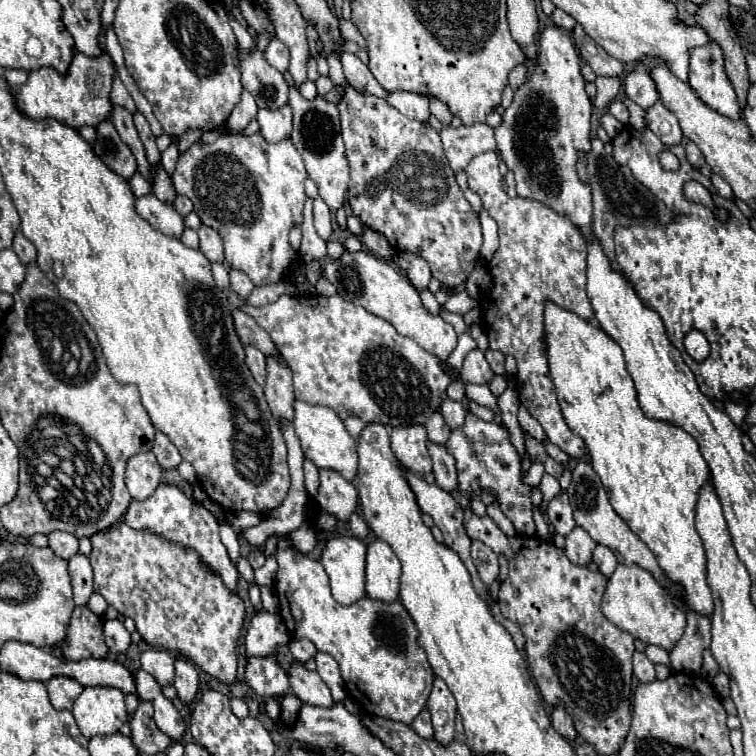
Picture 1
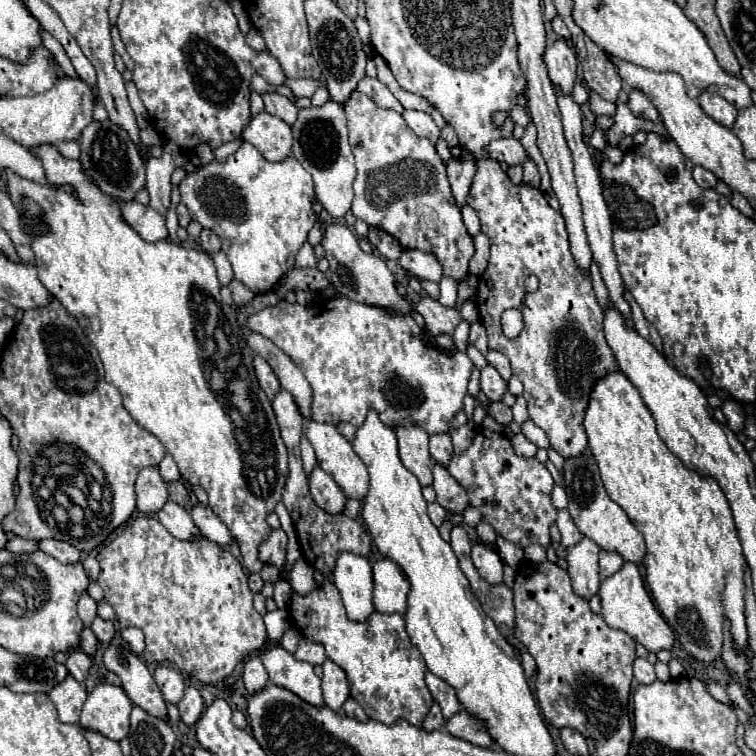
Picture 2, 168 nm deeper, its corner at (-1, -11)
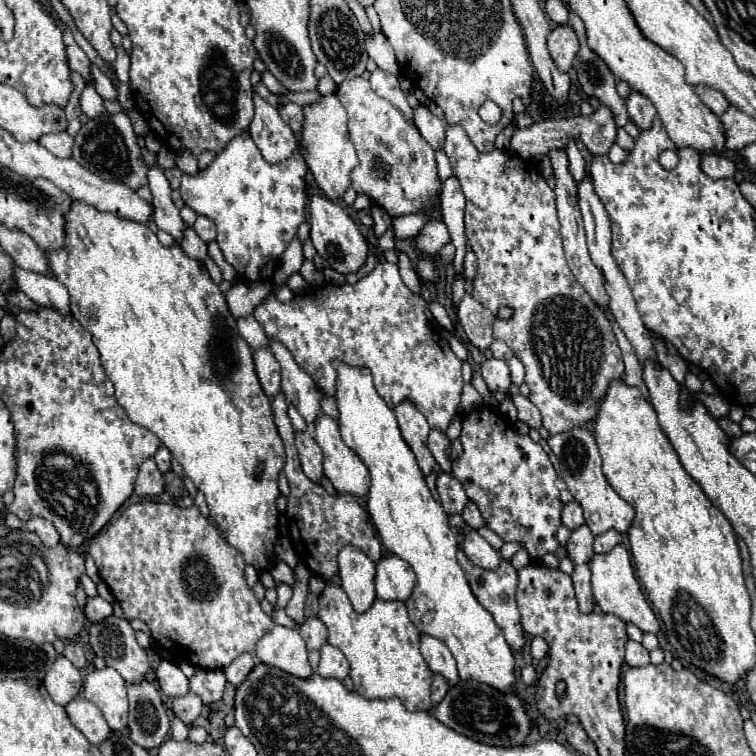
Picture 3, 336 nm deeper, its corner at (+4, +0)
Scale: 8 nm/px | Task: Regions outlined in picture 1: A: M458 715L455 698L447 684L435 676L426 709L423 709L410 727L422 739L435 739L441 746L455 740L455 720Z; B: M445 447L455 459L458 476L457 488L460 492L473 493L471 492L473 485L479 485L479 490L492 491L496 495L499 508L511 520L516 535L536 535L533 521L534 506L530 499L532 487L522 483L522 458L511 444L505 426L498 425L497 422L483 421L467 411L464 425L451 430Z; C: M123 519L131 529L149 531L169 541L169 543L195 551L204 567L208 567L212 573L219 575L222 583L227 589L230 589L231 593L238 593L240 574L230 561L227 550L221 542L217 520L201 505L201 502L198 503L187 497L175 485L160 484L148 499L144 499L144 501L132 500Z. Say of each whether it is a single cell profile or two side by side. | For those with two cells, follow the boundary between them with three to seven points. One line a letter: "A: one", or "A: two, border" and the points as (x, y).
A: two, border (426, 707), (432, 725), (432, 737)
B: one
C: one

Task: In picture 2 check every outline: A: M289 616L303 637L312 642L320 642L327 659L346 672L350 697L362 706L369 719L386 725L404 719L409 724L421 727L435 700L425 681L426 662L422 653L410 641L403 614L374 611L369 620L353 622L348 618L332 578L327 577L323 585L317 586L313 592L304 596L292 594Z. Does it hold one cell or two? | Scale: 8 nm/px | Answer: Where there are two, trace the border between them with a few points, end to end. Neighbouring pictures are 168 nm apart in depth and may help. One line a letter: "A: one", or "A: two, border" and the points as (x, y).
A: one

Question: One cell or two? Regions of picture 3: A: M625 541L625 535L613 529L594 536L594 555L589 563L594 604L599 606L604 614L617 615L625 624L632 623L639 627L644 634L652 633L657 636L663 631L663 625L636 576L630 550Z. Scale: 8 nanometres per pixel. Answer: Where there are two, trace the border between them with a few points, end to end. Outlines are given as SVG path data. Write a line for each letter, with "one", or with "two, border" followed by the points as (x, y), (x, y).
A: two, border (624, 543), (617, 544), (608, 552), (594, 554)

